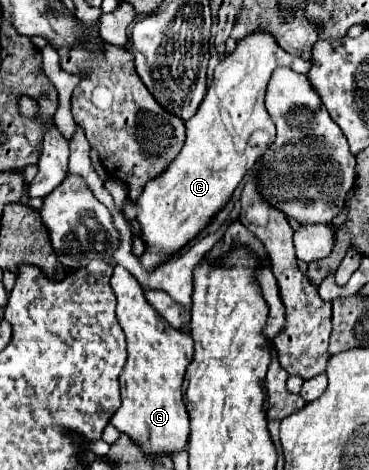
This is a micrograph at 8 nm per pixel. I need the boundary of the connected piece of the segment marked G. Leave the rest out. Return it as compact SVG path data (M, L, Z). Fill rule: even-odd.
M114 267L110 285L116 293L116 317L126 333L128 357L120 373L122 405L110 423L142 445L144 453L174 453L186 447L188 441L188 409L182 399L182 381L192 359L192 337L170 327L156 309L144 299L140 283L124 267Z

